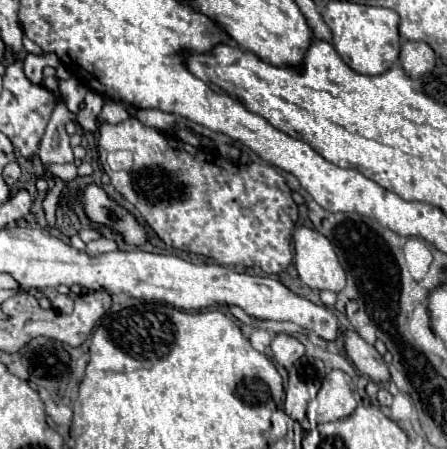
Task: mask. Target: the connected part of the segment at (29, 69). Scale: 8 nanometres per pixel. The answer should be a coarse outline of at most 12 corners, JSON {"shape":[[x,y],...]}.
{"shape":[[28,53],[24,73],[32,83],[42,83],[42,69],[61,61],[53,53]]}

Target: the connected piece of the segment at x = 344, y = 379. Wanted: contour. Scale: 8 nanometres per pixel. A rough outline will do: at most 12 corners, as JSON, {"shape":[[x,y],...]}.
{"shape":[[330,371],[306,415],[312,427],[356,409],[344,371]]}

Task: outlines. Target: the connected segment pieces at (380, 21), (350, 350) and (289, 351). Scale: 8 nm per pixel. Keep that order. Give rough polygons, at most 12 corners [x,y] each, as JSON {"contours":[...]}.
{"contours":[[[348,1],[322,13],[342,61],[362,75],[398,63],[398,13]],[[356,331],[344,347],[362,375],[376,383],[390,379],[382,355]],[[284,333],[272,339],[274,359],[290,369],[304,345]]]}

